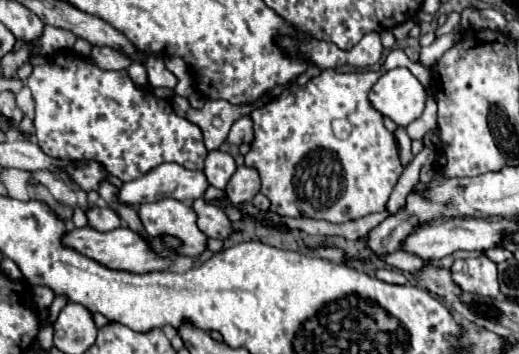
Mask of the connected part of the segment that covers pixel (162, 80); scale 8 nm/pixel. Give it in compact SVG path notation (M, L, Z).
M156 54L148 56L146 70L148 70L150 86L154 86L154 88L158 88L158 86L162 86L162 88L174 88L178 84L178 78L170 70L166 70L162 58L156 56Z

